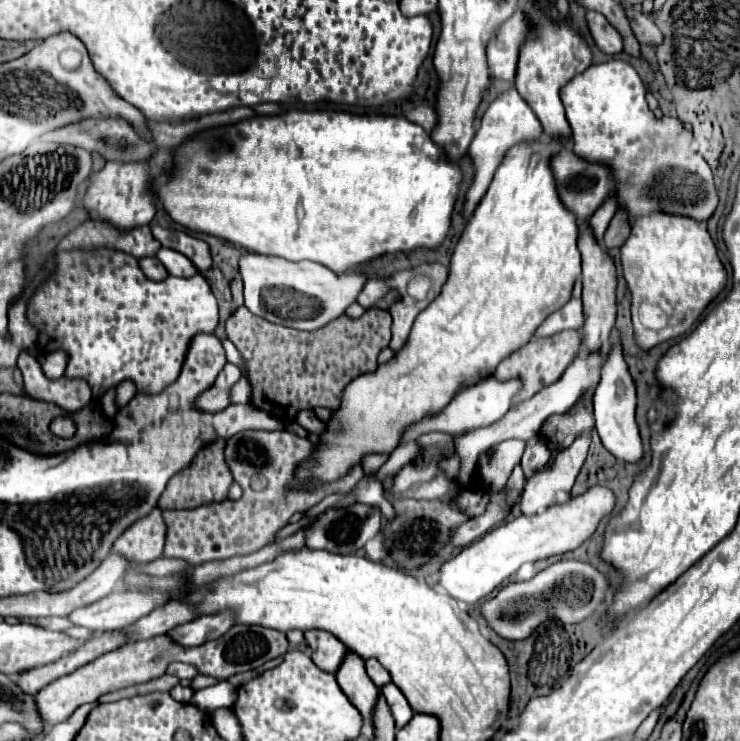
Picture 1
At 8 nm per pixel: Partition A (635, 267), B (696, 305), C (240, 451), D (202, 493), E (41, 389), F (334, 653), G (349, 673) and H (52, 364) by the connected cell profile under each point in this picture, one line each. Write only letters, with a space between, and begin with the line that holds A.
A B
C
D
E
F
G
H

